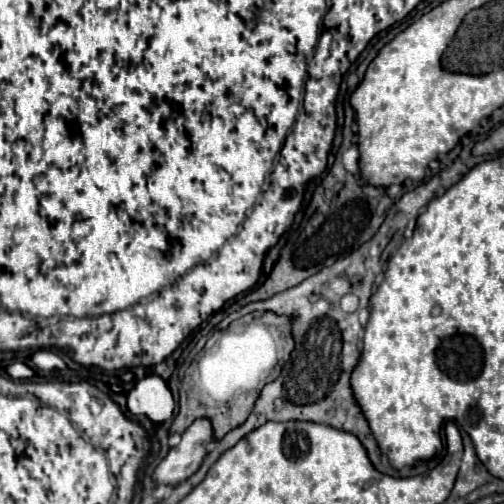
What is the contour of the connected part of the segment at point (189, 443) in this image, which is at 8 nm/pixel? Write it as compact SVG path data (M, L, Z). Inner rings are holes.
M206 417L196 419L184 433L182 441L168 451L154 471L154 481L158 485L178 485L198 471L206 457L206 445L214 439L212 425Z

